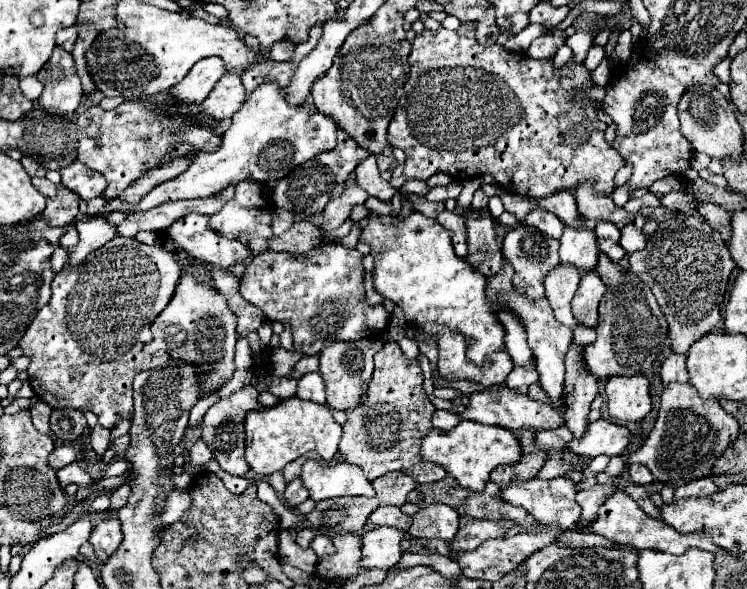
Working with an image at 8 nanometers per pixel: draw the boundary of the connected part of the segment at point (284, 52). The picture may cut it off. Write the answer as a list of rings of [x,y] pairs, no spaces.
[[[278,41],[274,43],[274,47],[270,49],[270,59],[272,61],[290,61],[294,55],[294,43],[290,41]]]

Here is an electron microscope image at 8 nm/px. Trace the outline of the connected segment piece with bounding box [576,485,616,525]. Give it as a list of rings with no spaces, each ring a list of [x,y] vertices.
[[[594,485],[586,491],[580,491],[576,501],[582,507],[582,525],[588,525],[590,521],[596,519],[600,505],[616,491],[616,485]]]

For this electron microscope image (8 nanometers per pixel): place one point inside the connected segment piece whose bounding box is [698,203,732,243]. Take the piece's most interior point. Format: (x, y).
(718, 218)

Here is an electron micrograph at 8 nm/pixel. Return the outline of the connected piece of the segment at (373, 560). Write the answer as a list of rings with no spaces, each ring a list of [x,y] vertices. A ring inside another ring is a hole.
[[[376,527],[368,533],[362,533],[362,559],[360,567],[364,569],[390,569],[394,567],[400,557],[400,541],[406,533],[392,527]]]

